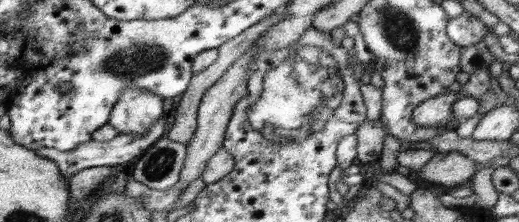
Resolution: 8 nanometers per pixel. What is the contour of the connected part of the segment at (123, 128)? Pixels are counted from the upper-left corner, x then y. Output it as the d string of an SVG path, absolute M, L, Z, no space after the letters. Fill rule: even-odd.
M128 87L114 103L108 124L118 130L118 134L142 136L148 134L148 129L164 113L162 95L138 87Z

